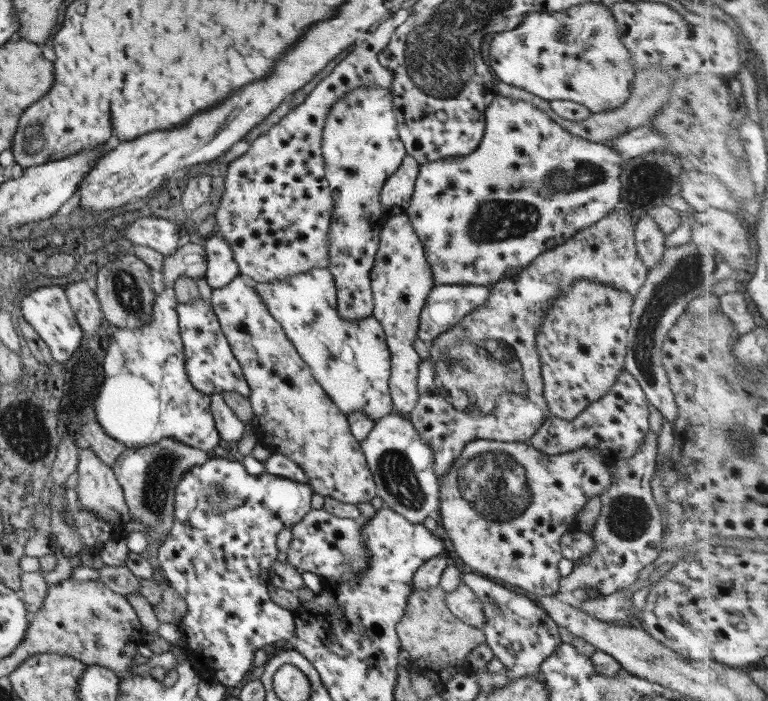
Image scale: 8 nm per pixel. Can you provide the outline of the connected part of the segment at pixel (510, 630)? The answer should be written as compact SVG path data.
M476 573L463 574L462 581L480 600L484 610L485 627L481 632L485 635L486 644L493 650L493 656L503 662L505 674L509 680L518 678L542 677L542 662L562 643L558 626L547 616L545 610L532 596L516 594L516 590L500 586L491 579L484 578Z

